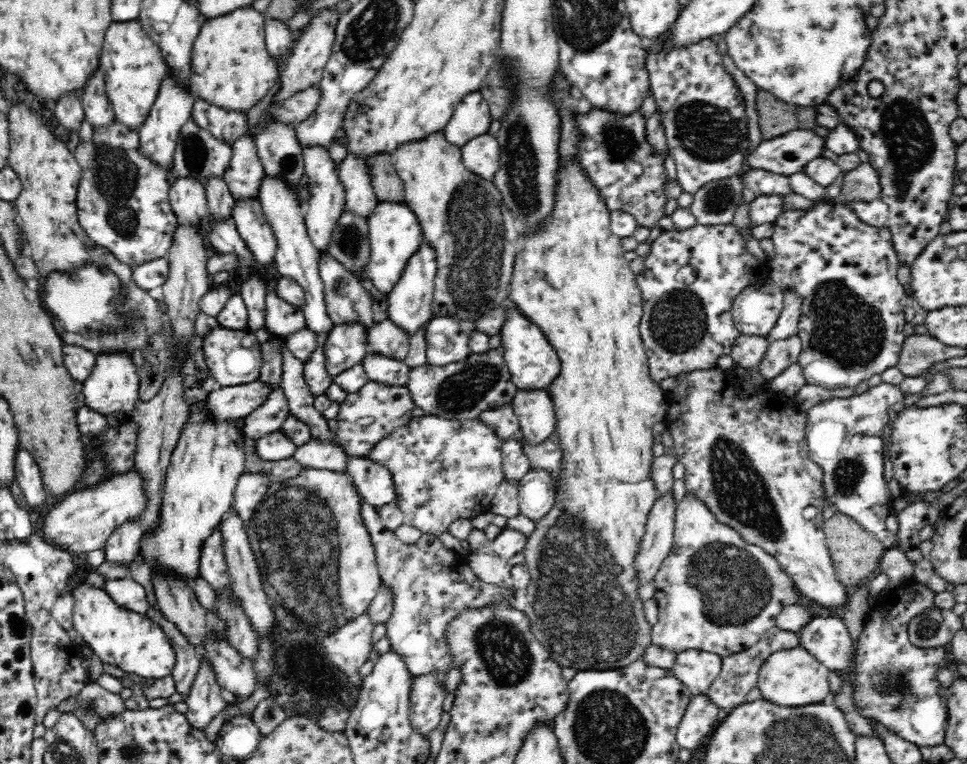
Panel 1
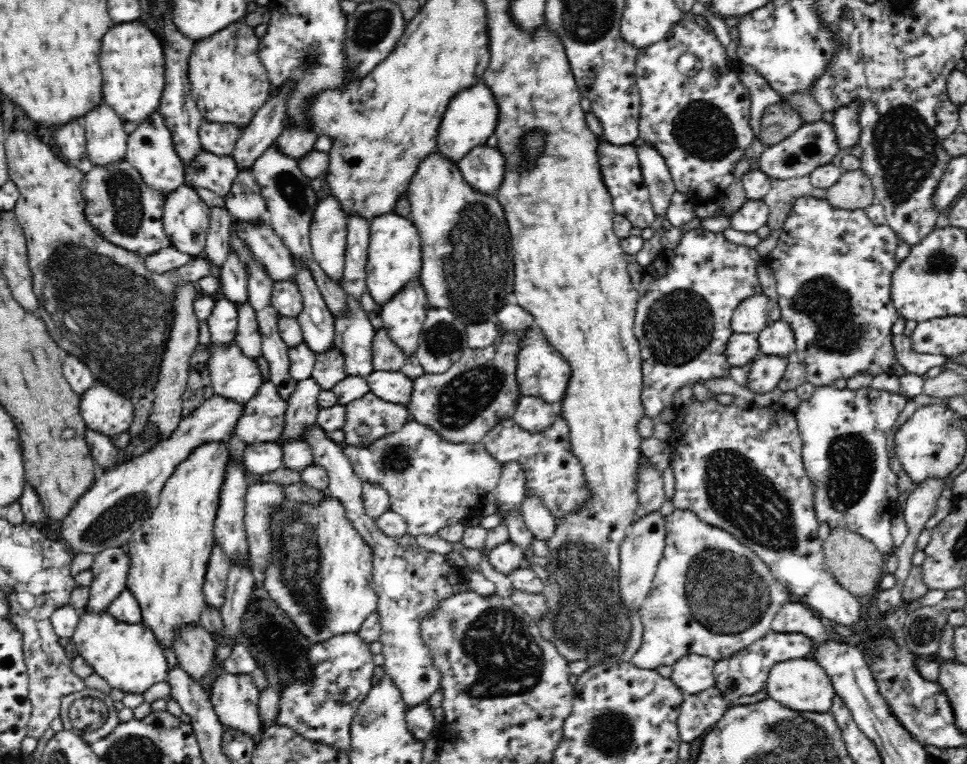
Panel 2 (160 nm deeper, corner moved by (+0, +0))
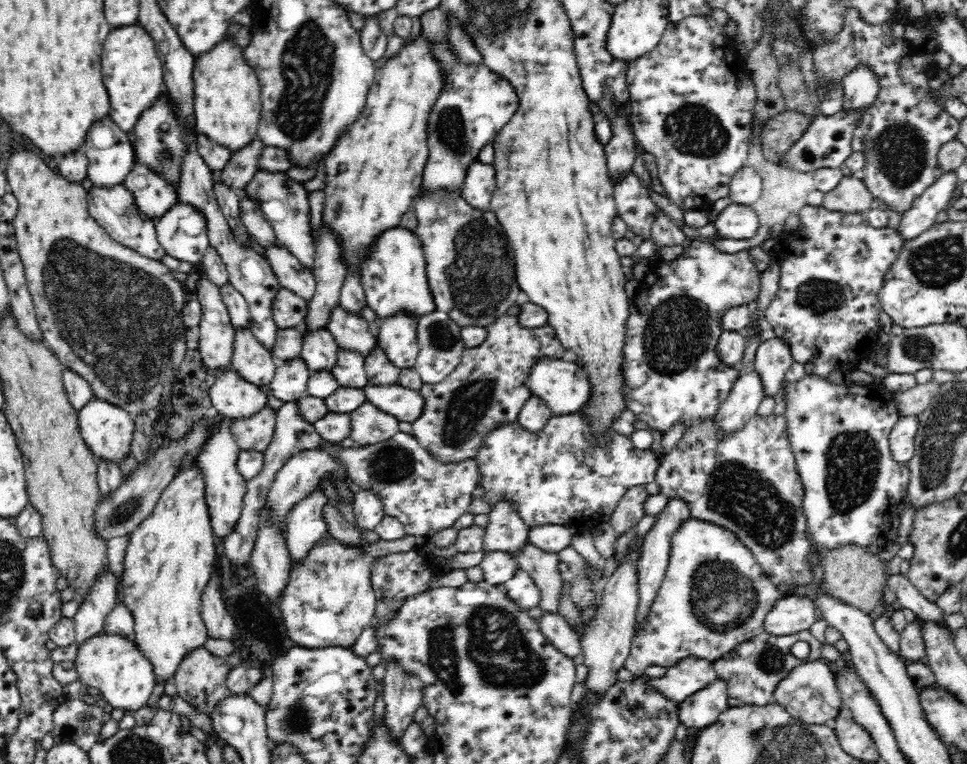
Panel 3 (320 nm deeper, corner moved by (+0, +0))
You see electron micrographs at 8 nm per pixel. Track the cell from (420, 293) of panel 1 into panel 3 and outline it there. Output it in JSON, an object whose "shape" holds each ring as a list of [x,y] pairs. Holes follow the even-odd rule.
{"shape":[[[404,313],[388,317],[383,320],[377,334],[378,346],[400,370],[412,369],[415,365],[419,351],[416,334],[418,319]]]}

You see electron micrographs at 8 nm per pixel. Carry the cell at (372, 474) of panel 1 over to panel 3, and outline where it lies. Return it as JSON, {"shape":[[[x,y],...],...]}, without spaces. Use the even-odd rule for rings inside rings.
{"shape":[[[372,491],[353,494],[353,512],[356,519],[354,526],[358,534],[363,534],[367,530],[372,532],[385,515],[380,497]]]}

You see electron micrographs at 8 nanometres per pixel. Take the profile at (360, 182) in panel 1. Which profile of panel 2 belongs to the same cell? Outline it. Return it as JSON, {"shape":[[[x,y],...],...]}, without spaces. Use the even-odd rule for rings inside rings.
{"shape":[[[347,218],[347,245],[342,288],[346,297],[360,301],[367,289],[367,260],[371,222],[364,218]]]}

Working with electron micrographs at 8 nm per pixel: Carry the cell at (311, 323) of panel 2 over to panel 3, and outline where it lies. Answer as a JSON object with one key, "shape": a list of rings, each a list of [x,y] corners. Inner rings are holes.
{"shape":[[[320,329],[303,336],[301,359],[304,360],[311,374],[330,371],[336,366],[339,346],[328,329]]]}

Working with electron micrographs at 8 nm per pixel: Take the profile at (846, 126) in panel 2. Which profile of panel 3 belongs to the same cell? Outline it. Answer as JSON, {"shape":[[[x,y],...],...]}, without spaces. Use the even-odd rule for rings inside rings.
{"shape":[[[856,64],[841,78],[844,89],[843,108],[864,108],[870,106],[880,90],[877,72],[869,64]]]}

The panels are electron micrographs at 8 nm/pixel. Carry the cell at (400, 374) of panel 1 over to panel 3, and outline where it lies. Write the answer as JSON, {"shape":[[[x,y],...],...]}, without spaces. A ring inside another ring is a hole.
{"shape":[[[398,383],[388,386],[370,386],[364,388],[366,398],[380,412],[394,416],[399,422],[414,424],[420,420],[424,410],[424,397],[417,390],[410,390]]]}

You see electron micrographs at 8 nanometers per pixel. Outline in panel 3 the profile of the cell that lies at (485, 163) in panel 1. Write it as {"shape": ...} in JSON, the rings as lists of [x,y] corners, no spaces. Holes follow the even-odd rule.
{"shape":[[[472,163],[464,180],[460,197],[478,212],[491,210],[491,198],[496,191],[495,169],[493,164]]]}

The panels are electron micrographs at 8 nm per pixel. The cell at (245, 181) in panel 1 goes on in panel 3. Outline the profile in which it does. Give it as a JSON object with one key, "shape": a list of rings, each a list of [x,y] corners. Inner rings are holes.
{"shape":[[[244,190],[240,191],[241,220],[249,232],[249,236],[264,248],[271,247],[278,242],[272,225],[264,219],[259,207],[254,201],[244,197]]]}

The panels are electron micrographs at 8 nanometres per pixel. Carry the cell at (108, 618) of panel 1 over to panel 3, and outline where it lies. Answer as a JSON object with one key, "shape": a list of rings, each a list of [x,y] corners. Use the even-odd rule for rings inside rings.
{"shape":[[[104,633],[90,638],[78,650],[74,664],[78,673],[77,681],[82,683],[83,691],[102,696],[112,710],[122,710],[124,714],[132,714],[146,706],[154,686],[157,685],[152,664],[140,653],[132,638],[109,636]]]}

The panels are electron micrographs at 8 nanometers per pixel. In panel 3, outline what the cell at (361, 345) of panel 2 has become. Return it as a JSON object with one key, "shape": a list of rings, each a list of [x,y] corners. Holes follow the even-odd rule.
{"shape":[[[339,349],[336,366],[331,370],[338,386],[342,388],[364,388],[368,382],[364,371],[365,358],[354,351]]]}

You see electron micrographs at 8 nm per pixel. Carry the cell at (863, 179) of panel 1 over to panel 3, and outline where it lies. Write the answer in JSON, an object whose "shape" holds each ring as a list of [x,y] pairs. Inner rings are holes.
{"shape":[[[859,174],[844,177],[837,188],[823,194],[823,199],[821,206],[829,212],[866,213],[875,207],[873,196]]]}

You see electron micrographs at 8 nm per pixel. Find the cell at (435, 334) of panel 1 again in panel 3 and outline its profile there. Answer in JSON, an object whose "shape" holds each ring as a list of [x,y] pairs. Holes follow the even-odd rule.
{"shape":[[[438,310],[421,316],[418,319],[417,343],[419,351],[413,369],[420,375],[423,384],[438,384],[460,364],[460,358],[465,348],[460,337],[460,328],[445,312]]]}

